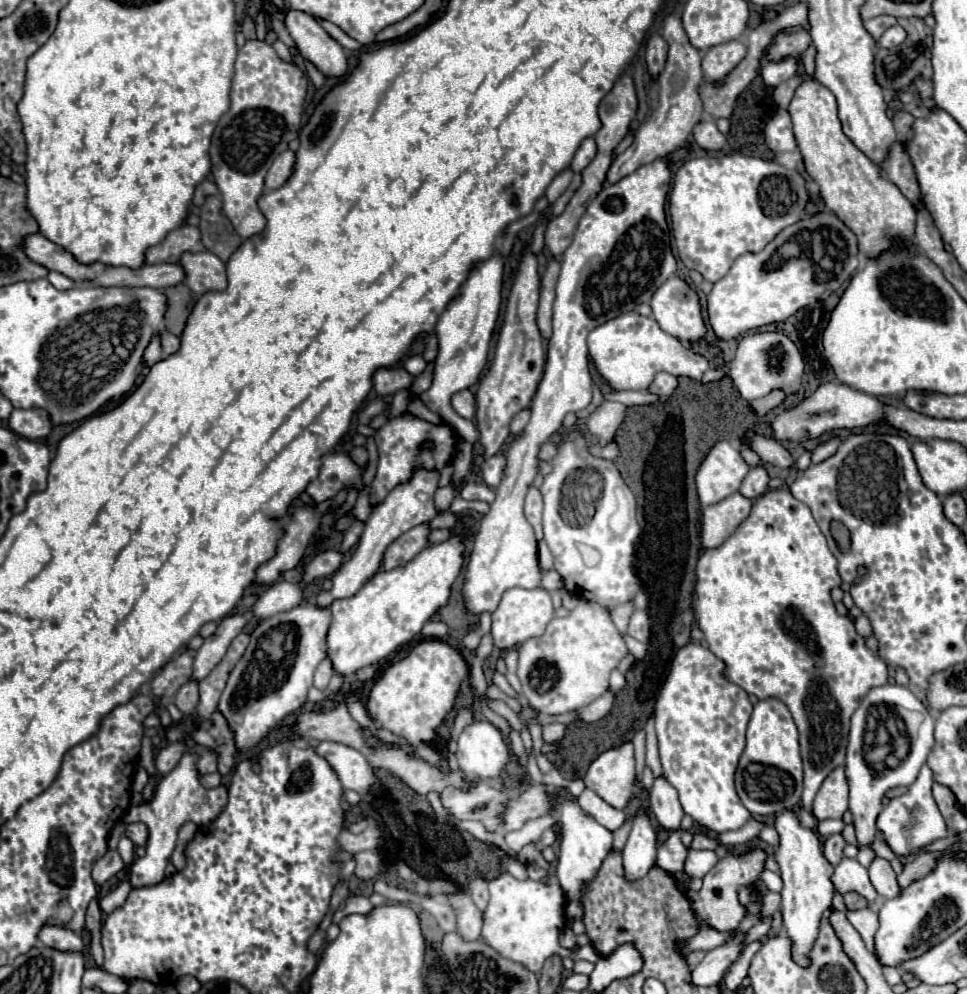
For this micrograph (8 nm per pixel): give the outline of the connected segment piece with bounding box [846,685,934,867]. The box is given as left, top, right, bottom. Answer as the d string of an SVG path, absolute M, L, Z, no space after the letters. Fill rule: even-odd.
M882 685L882 687L870 689L868 695L860 701L856 713L852 715L852 727L850 727L850 737L848 737L848 755L846 755L846 777L850 783L850 813L852 813L854 825L856 825L856 839L862 845L856 859L864 867L868 867L874 859L874 853L866 845L874 841L876 819L878 819L878 813L882 811L884 793L892 787L902 787L902 785L914 783L920 767L924 765L924 761L934 745L932 733L934 733L934 719L930 717L926 705L908 687L902 687L902 685ZM870 707L894 707L894 729L890 729L894 733L892 741L898 743L898 735L904 737L904 741L906 741L906 749L900 749L900 745L894 745L894 755L892 755L894 763L882 767L882 771L876 771L876 767L870 765L862 755L862 737L866 731Z

